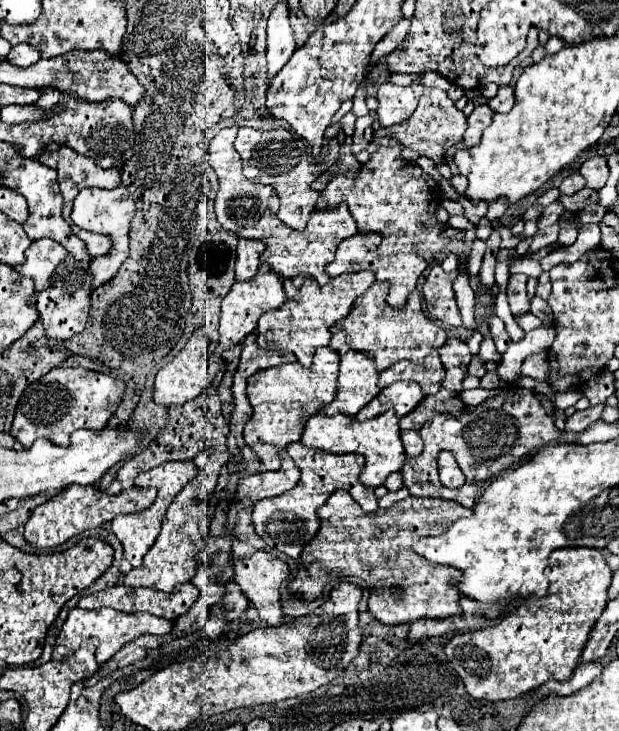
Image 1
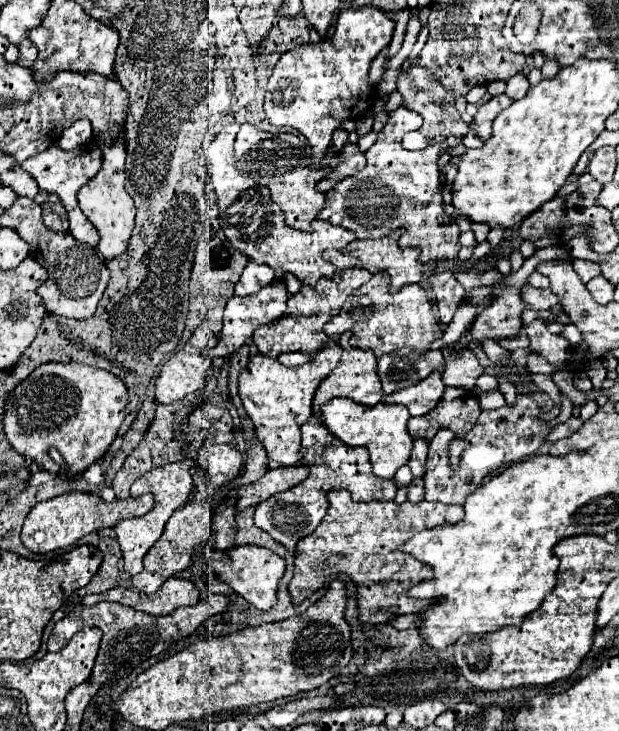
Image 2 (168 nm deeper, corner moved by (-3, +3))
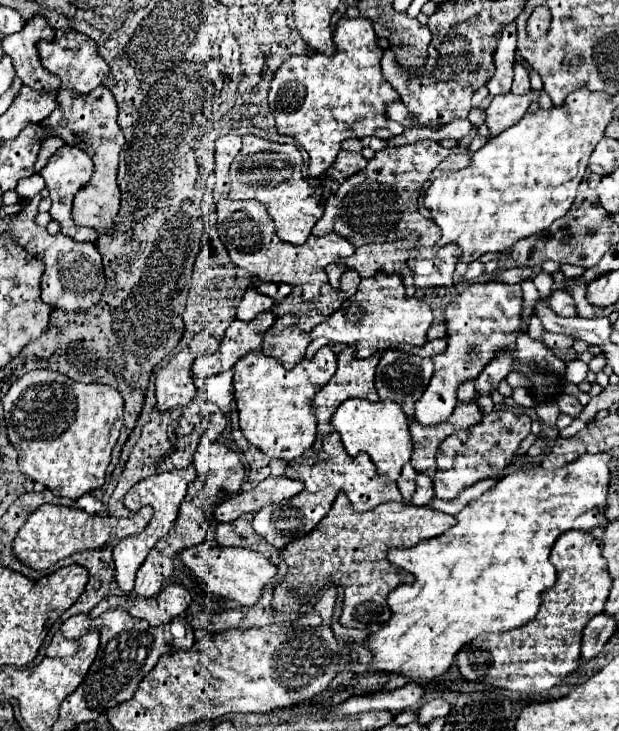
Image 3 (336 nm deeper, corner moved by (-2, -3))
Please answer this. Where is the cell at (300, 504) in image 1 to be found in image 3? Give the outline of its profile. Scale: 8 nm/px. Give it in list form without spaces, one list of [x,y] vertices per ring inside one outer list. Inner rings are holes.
[[[333,432],[331,436],[327,436],[323,440],[321,450],[309,450],[309,452],[305,452],[305,456],[297,456],[297,460],[291,460],[285,476],[291,476],[291,478],[295,476],[295,478],[303,480],[303,484],[305,484],[303,492],[299,492],[297,496],[293,496],[289,500],[283,500],[281,504],[271,504],[271,506],[261,508],[253,518],[255,532],[261,534],[277,550],[281,550],[289,542],[305,536],[307,532],[311,532],[317,526],[317,522],[329,512],[329,508],[339,492],[345,492],[349,496],[355,510],[371,510],[383,502],[401,502],[403,500],[397,484],[391,480],[381,480],[375,464],[369,460],[369,456],[365,452],[361,452],[355,458],[347,456],[337,432]]]

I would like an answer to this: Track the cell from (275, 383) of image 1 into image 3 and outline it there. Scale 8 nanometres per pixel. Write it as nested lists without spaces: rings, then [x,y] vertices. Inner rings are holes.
[[[327,346],[319,348],[313,358],[303,358],[293,370],[285,370],[279,360],[269,358],[263,352],[249,352],[247,356],[243,356],[233,366],[233,388],[235,388],[235,400],[239,412],[239,426],[245,438],[273,458],[293,460],[303,452],[307,452],[315,442],[315,428],[317,428],[317,418],[311,410],[313,398],[315,392],[319,392],[333,378],[335,368],[337,368],[337,356]]]

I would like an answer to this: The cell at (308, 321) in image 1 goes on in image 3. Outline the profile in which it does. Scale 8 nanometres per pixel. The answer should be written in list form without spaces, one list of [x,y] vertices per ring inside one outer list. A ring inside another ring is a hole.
[[[348,269],[342,275],[339,289],[333,288],[329,283],[325,284],[320,290],[319,298],[313,298],[313,300],[303,300],[301,290],[293,288],[287,298],[283,298],[281,302],[275,302],[271,306],[271,312],[275,316],[275,324],[263,336],[263,354],[277,358],[287,370],[291,370],[305,356],[305,350],[311,342],[311,336],[309,336],[311,330],[317,324],[321,324],[323,320],[327,320],[333,314],[331,312],[336,312],[347,298],[353,296],[357,292],[360,281],[359,275]]]

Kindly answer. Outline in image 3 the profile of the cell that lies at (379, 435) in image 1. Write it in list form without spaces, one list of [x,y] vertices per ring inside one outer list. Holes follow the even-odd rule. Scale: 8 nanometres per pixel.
[[[361,398],[345,400],[335,410],[331,424],[341,434],[341,442],[347,454],[353,456],[359,452],[367,452],[375,462],[379,474],[383,474],[387,480],[397,480],[401,468],[411,458],[413,442],[409,434],[409,420],[393,400],[381,400],[381,402],[369,402]]]

